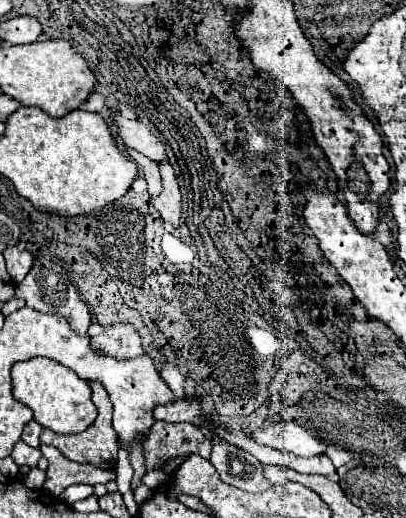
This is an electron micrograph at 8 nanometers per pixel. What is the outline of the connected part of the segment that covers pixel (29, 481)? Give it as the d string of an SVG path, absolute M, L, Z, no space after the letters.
M30 469L30 473L22 479L22 483L26 487L30 487L30 489L40 489L42 483L44 483L44 479L46 479L46 473L42 469Z

